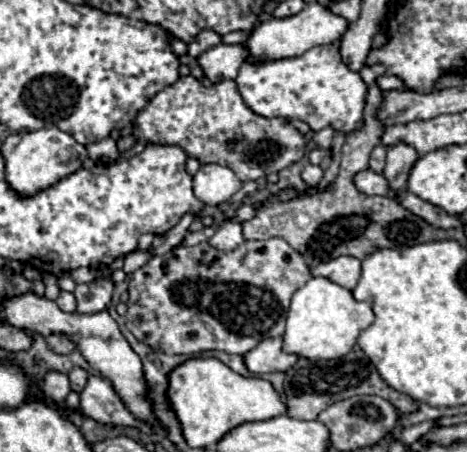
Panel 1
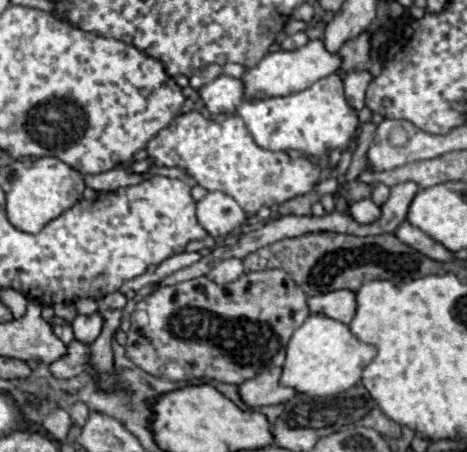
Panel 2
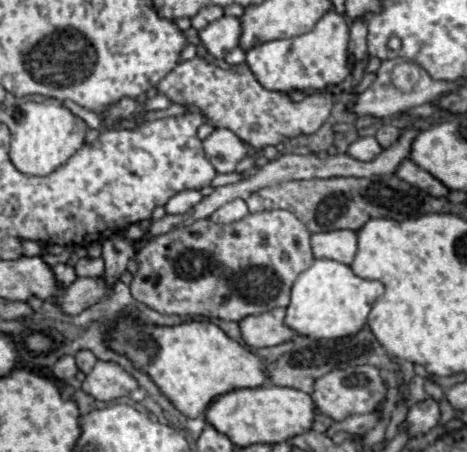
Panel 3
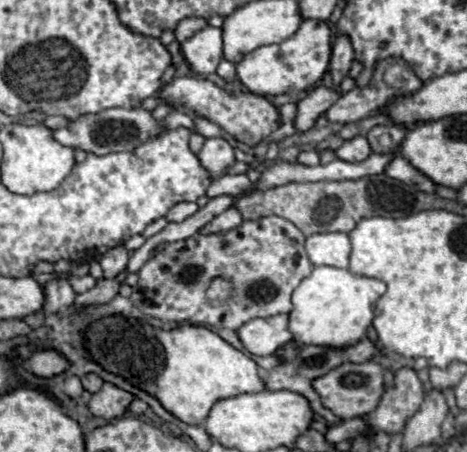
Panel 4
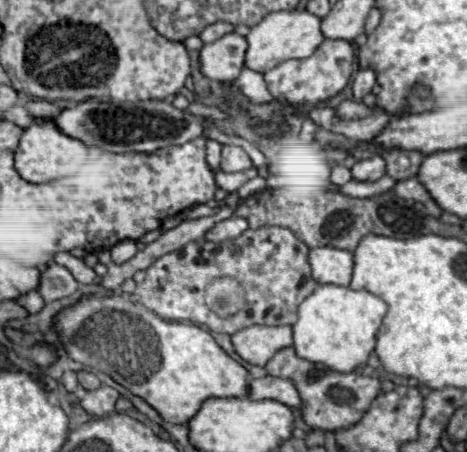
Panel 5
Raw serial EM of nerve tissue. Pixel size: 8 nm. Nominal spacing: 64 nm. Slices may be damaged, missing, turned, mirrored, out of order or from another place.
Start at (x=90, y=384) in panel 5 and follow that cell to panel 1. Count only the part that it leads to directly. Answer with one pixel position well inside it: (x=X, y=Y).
(x=78, y=377)

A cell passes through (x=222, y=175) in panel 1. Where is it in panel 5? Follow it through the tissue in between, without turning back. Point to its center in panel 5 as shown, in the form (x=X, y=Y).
(x=234, y=160)

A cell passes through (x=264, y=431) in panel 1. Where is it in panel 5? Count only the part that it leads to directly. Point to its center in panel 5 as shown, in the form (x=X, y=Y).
(x=240, y=429)

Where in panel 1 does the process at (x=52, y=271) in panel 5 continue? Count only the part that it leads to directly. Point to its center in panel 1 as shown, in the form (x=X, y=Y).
(x=66, y=301)

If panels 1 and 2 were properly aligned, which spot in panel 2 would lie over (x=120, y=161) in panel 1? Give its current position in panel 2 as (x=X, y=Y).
(x=123, y=191)

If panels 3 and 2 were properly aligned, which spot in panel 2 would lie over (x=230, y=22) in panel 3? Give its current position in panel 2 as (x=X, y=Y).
(x=225, y=82)

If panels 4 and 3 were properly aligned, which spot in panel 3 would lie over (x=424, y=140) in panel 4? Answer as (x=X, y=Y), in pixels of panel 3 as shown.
(x=431, y=142)

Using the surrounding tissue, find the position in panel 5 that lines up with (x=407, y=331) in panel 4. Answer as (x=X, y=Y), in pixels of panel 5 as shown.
(x=406, y=354)

